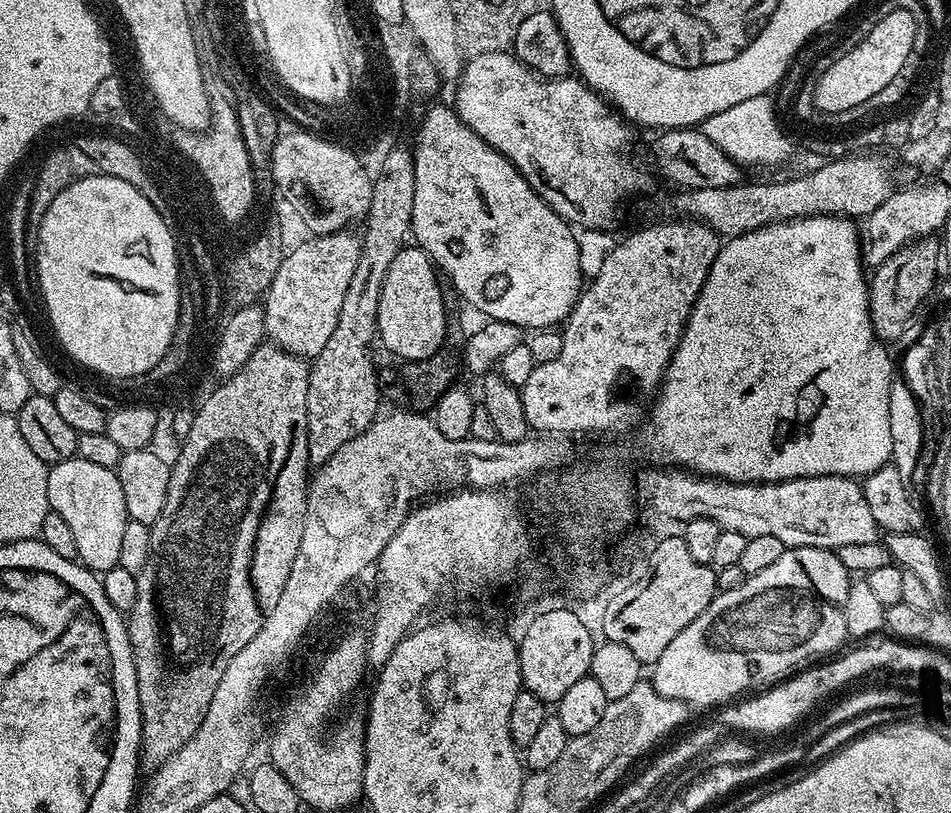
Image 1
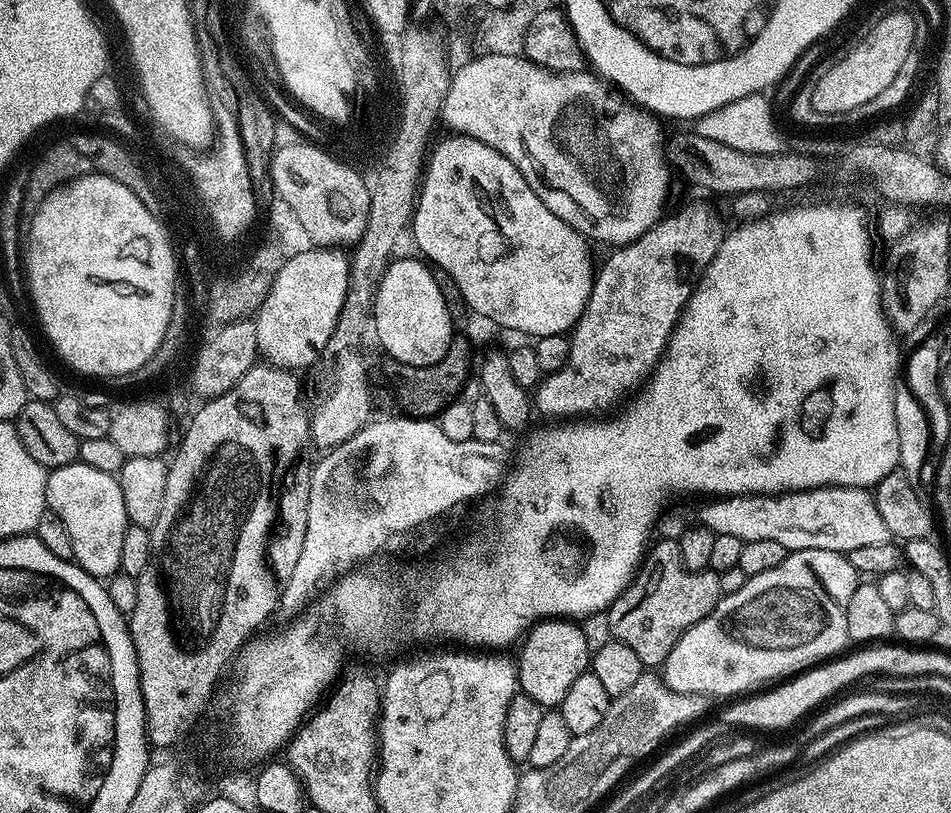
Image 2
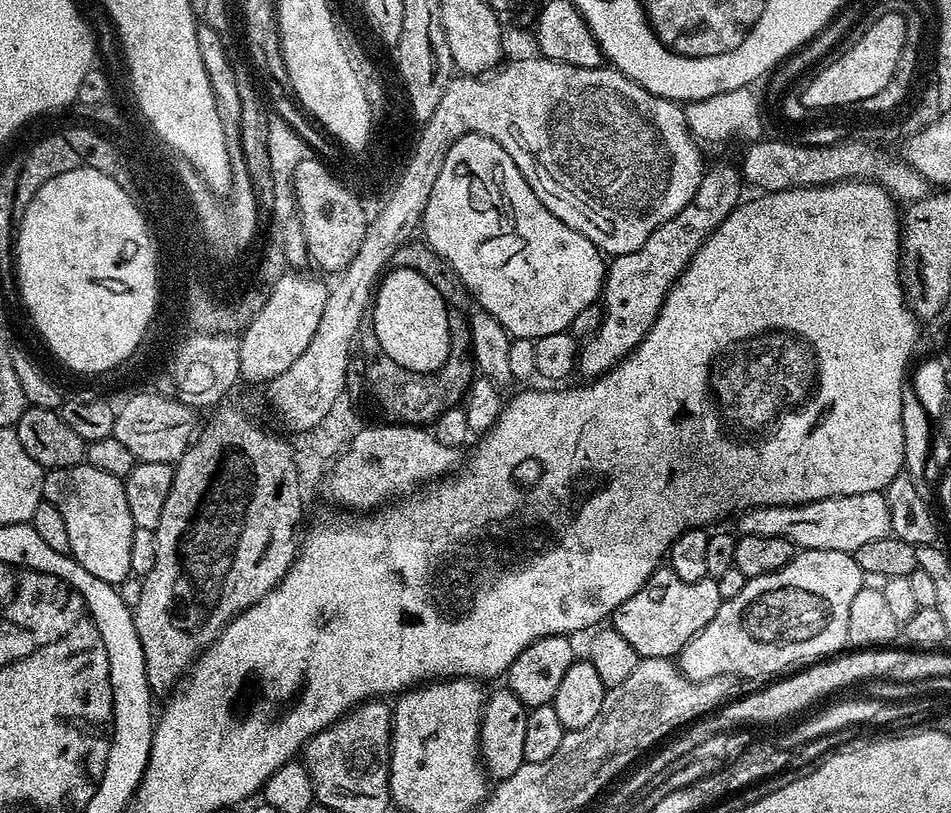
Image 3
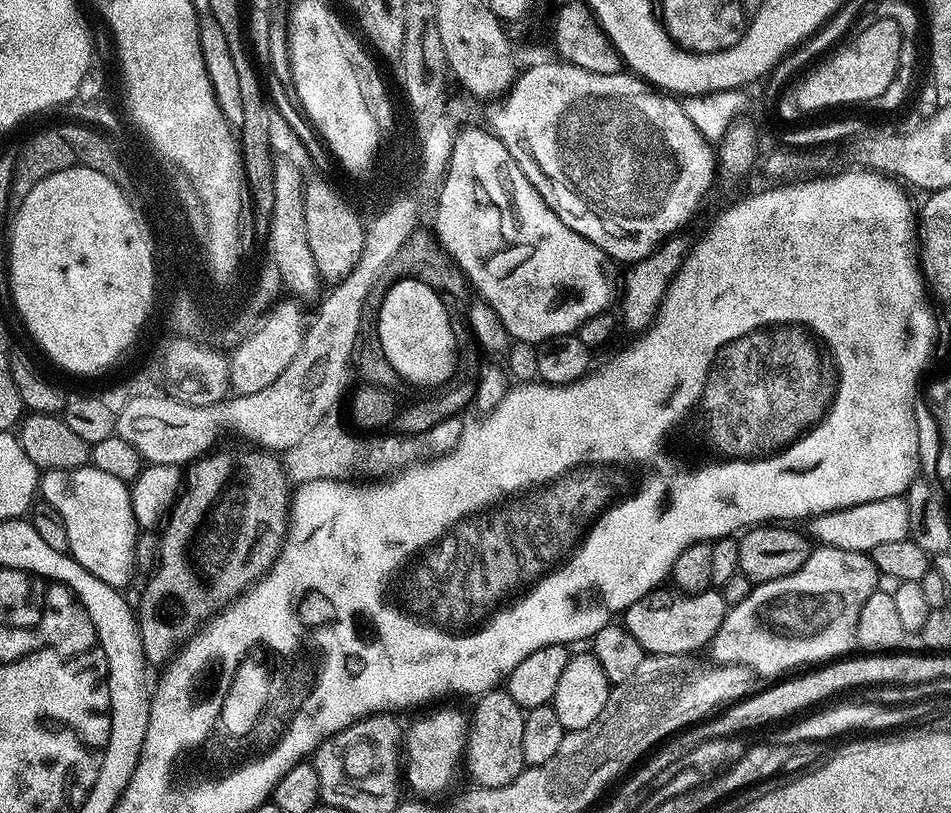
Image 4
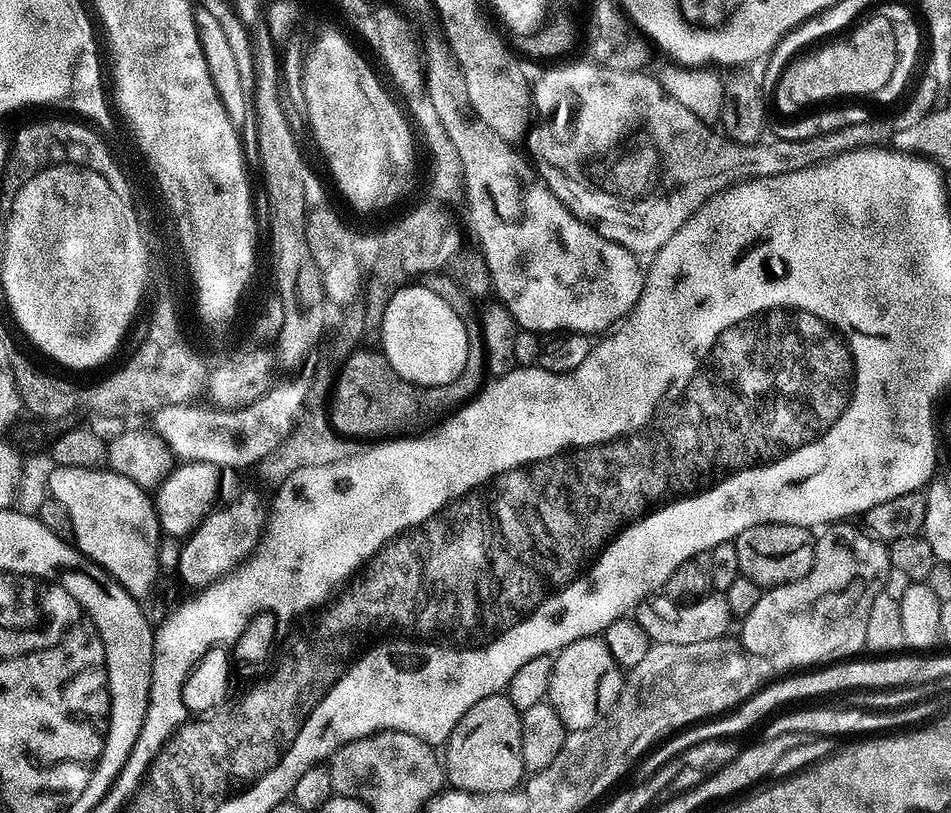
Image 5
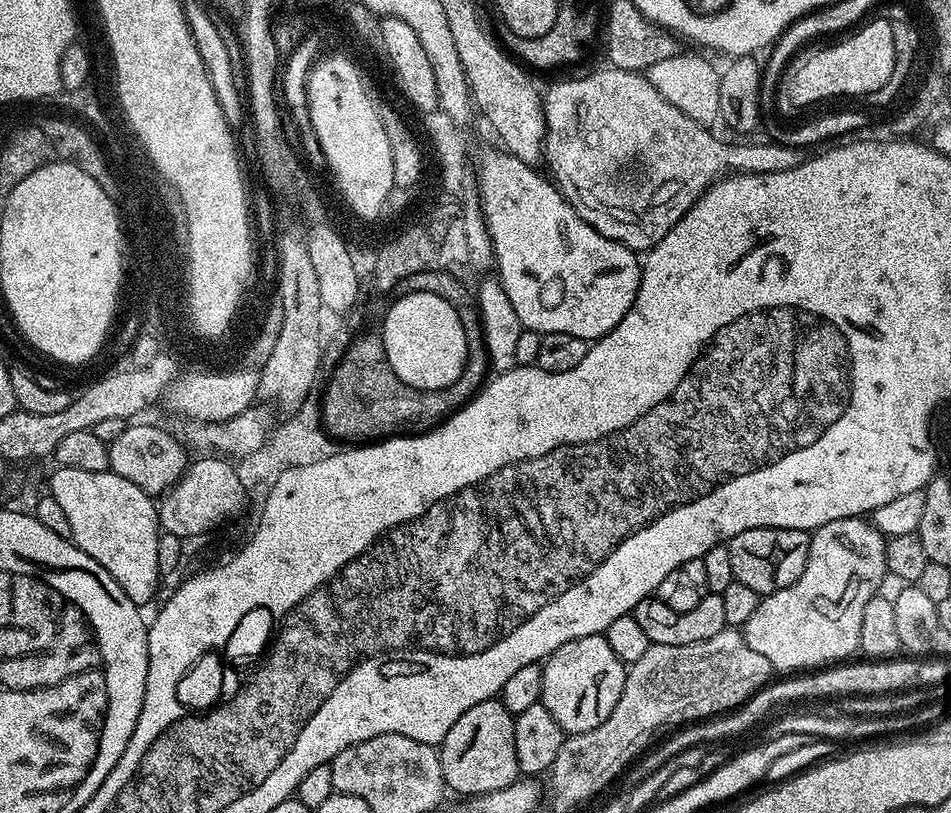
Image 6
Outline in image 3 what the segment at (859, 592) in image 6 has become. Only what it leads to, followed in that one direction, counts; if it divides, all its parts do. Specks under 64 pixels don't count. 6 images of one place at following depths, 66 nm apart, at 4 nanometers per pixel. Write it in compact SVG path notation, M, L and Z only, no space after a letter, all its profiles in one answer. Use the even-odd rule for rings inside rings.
M805 548L797 551L785 568L777 572L771 572L765 576L753 576L748 579L746 586L742 586L739 594L721 603L718 614L714 616L711 622L703 628L698 635L686 645L678 654L678 667L688 680L710 680L713 678L724 678L733 672L736 676L772 676L787 673L797 666L807 665L809 662L819 661L821 658L832 658L845 651L849 643L848 631L850 630L850 608L853 605L854 598L858 592L866 586L866 573L864 567L856 561L855 555L842 550L818 550L817 548Z

